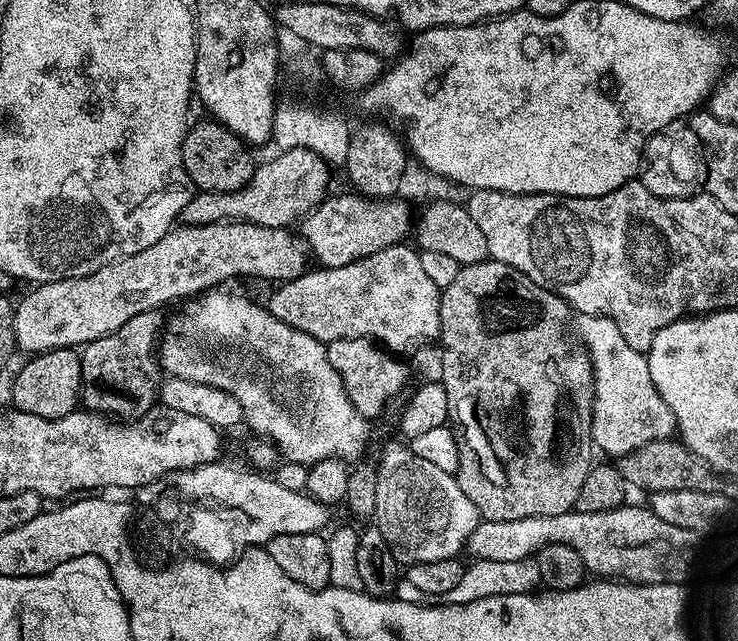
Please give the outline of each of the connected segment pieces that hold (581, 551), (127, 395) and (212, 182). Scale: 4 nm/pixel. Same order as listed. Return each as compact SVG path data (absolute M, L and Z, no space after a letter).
M621 506L608 512L577 512L566 514L538 514L534 518L514 518L510 522L494 522L481 519L480 525L470 534L466 545L469 557L490 562L518 562L535 557L542 546L551 544L565 544L574 546L578 550L578 558L582 558L585 569L600 578L612 578L612 570L622 568L622 556L626 546L636 546L648 540L654 540L662 534L670 532L660 530L662 526L656 524L658 515L648 506L643 508L628 508Z
M159 311L143 312L126 326L118 326L110 334L83 345L80 352L82 366L82 404L89 412L132 422L151 413L158 400L162 369L158 359L158 339L162 334Z
M207 119L189 127L180 147L182 166L186 166L186 174L190 174L193 189L202 192L240 192L247 189L252 175L258 171L258 160L252 157L253 149L223 124Z

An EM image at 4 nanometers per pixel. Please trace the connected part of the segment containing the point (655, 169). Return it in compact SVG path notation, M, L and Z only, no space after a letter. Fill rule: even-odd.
M687 123L667 124L644 145L642 171L638 180L646 186L646 190L650 190L650 194L684 200L688 196L697 195L705 187L707 174L708 163L704 161L704 147Z

